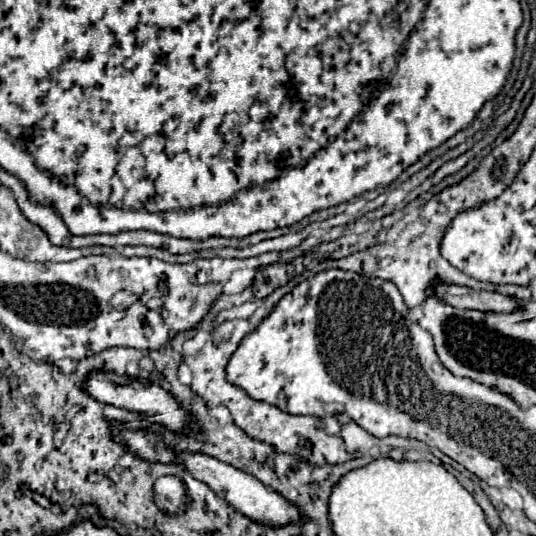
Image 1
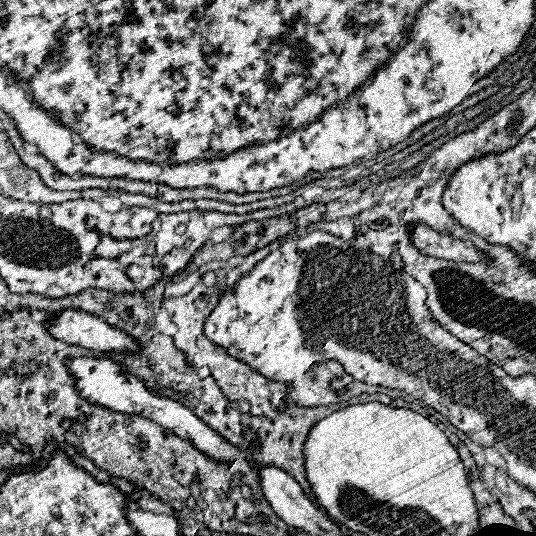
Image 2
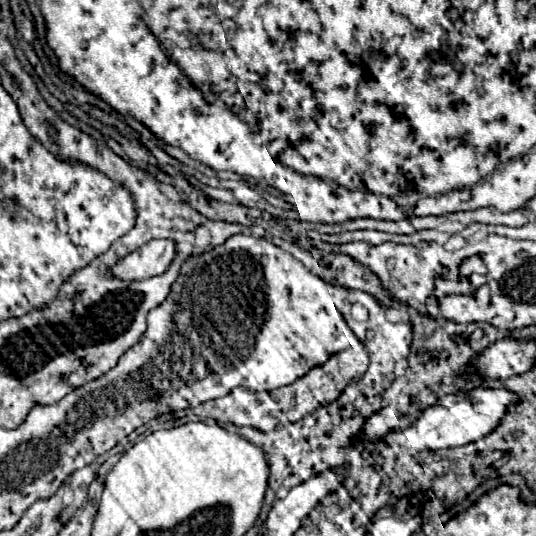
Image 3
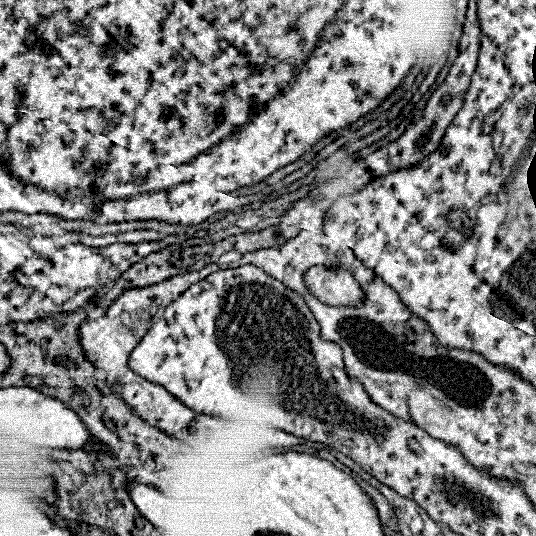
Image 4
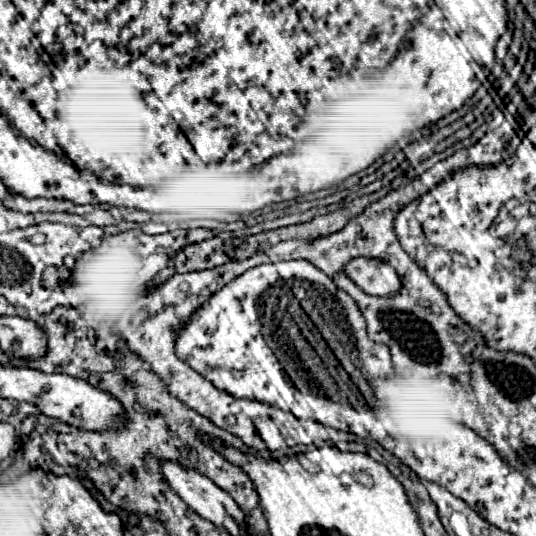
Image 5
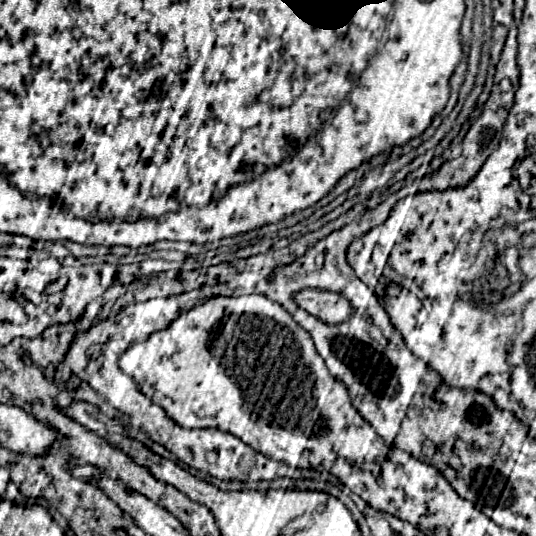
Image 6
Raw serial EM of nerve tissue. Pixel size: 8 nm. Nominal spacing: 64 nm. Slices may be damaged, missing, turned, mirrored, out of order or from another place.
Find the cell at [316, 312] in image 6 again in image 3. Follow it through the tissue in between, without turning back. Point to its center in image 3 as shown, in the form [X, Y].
[154, 258]

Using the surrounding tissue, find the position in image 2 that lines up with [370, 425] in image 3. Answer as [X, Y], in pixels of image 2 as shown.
[184, 416]

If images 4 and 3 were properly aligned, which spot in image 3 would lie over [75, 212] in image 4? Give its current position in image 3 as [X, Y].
[426, 208]

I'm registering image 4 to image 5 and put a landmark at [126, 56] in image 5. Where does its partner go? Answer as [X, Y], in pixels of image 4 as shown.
[44, 55]

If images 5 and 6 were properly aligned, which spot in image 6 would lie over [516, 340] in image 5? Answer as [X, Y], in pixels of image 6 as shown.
[477, 373]

